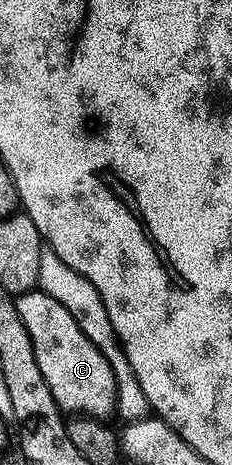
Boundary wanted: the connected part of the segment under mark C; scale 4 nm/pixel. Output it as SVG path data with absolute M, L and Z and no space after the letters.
M39 288L19 295L16 307L26 332L30 332L34 360L38 360L38 368L42 368L42 376L46 376L46 384L50 384L50 392L54 392L61 411L72 416L111 419L116 414L116 377L98 348L86 340L86 332L74 324L74 316L54 296Z

